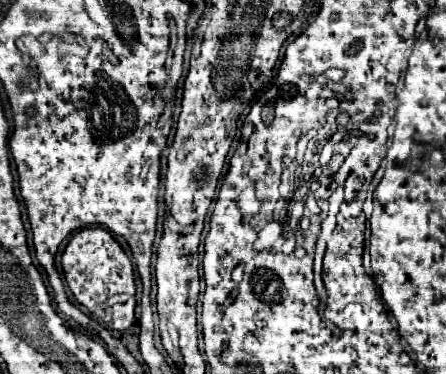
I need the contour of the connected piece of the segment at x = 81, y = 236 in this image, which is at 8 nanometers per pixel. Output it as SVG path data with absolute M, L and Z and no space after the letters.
M85 227L71 237L63 253L65 281L75 295L75 299L99 317L105 327L125 331L133 323L135 313L135 285L133 285L133 265L121 245L103 227Z

